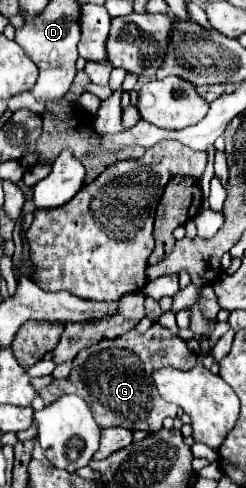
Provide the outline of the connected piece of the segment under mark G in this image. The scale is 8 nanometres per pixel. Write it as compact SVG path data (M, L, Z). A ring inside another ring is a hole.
M158 322L150 326L146 334L138 334L136 330L126 332L114 340L102 340L90 348L84 348L74 358L74 368L68 378L52 380L46 388L38 394L42 396L44 404L52 404L56 398L64 394L78 394L90 406L94 420L100 428L128 428L128 430L144 430L144 432L158 432L162 428L164 418L180 418L184 410L176 404L168 404L160 398L154 386L152 372L160 366L196 366L196 354L186 348L186 342L174 336L168 328L160 326ZM164 350L166 358L156 364L152 362L152 352Z

